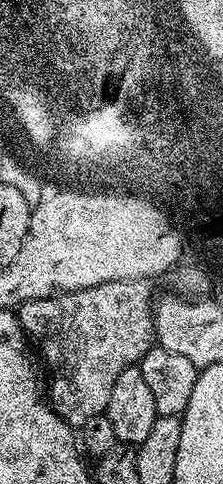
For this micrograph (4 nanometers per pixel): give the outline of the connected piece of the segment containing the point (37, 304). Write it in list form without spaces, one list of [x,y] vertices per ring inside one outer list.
[[[118,280],[76,292],[61,292],[58,296],[30,300],[19,305],[17,315],[23,335],[34,347],[35,344],[39,347],[51,371],[49,403],[72,430],[85,426],[89,418],[106,413],[113,386],[121,376],[121,370],[136,367],[143,355],[156,343],[151,286],[151,280]]]

